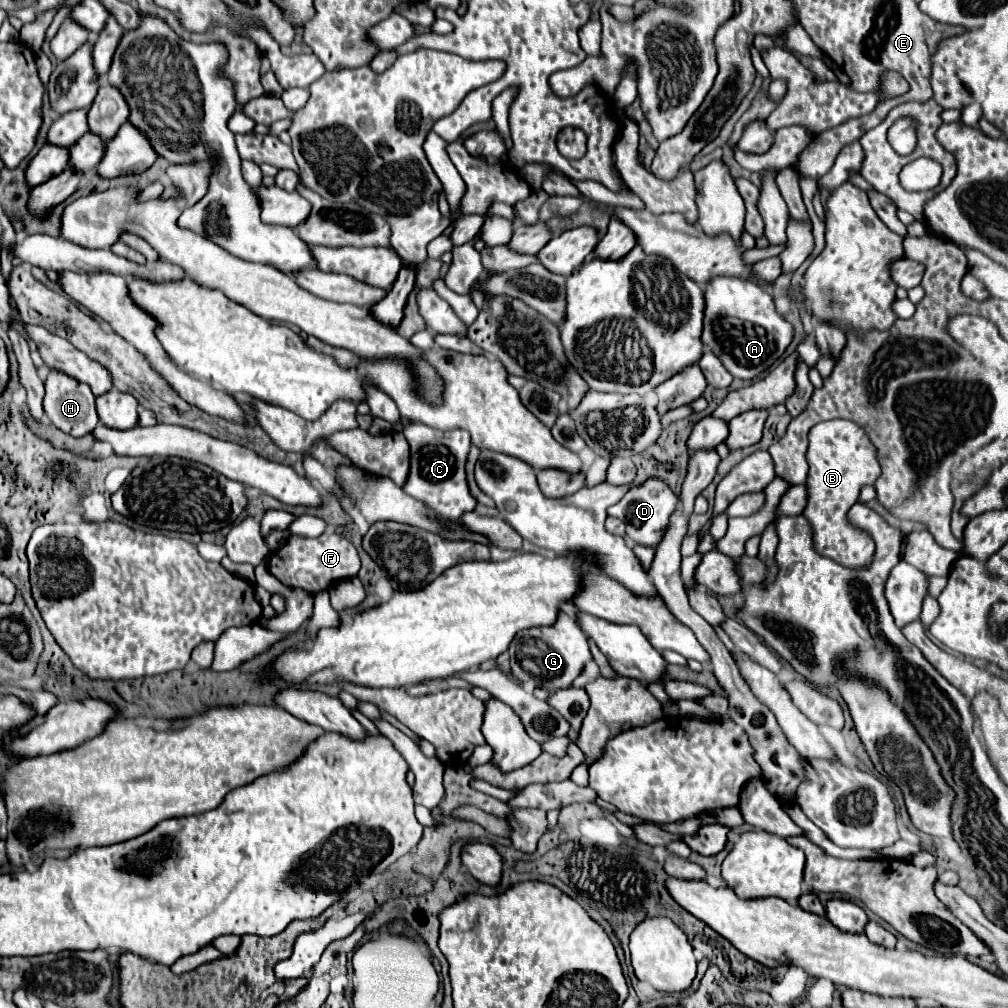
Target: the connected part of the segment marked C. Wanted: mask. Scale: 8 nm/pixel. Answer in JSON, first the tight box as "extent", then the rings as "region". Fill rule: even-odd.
{"extent":[402,423,494,521],"region":[[[406,423],[402,433],[410,445],[410,473],[404,483],[404,491],[408,495],[412,495],[418,501],[424,501],[440,517],[456,519],[456,521],[462,517],[462,513],[472,511],[476,507],[476,501],[480,505],[494,507],[494,501],[488,495],[484,495],[474,481],[474,465],[480,453],[470,451],[470,435],[464,429],[454,429],[454,431],[444,433],[424,423]],[[464,465],[466,465],[466,473],[464,473]],[[466,475],[468,475],[468,485],[466,485]]]}

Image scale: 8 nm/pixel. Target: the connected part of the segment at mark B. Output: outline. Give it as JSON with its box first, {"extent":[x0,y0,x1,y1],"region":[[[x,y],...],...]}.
{"extent":[802,419,880,567],"region":[[[845,419],[818,423],[814,429],[810,429],[808,440],[808,503],[802,511],[802,517],[806,517],[812,527],[814,549],[846,567],[866,565],[872,559],[874,543],[866,533],[860,533],[846,521],[846,511],[858,501],[860,489],[874,485],[880,477],[876,449],[856,423]]]}

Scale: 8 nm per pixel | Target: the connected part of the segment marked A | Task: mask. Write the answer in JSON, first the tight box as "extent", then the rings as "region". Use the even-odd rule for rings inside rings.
{"extent":[702,277,792,379],"region":[[[714,277],[706,285],[704,301],[702,343],[738,379],[754,379],[768,371],[792,341],[792,325],[776,313],[772,295],[754,279]]]}

